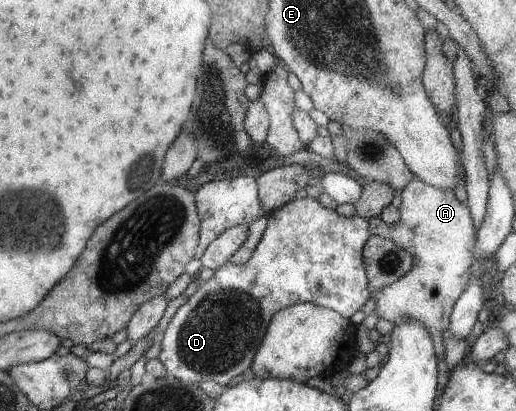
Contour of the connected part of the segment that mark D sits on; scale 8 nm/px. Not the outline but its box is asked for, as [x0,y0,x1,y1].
[158,197,371,387]

